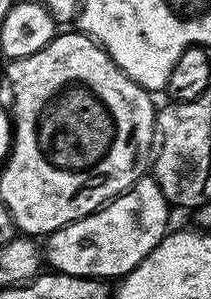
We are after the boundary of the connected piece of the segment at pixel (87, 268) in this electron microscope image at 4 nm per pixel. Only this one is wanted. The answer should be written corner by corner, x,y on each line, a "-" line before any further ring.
139,177
129,191
123,191
106,206
45,236
45,262
49,266
51,263
54,266
51,268
59,275
117,280
136,269
136,265
140,265
140,261
144,261
144,257
148,257
148,253
160,245
171,226
170,211
171,204
167,203
156,180
152,177

